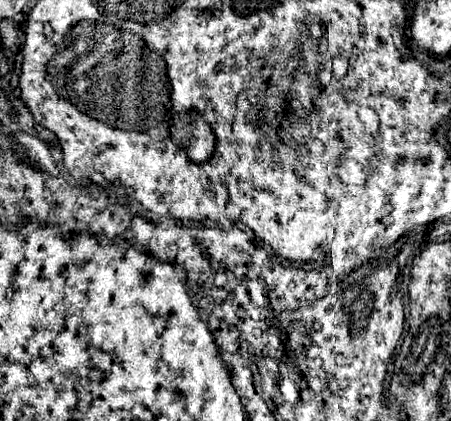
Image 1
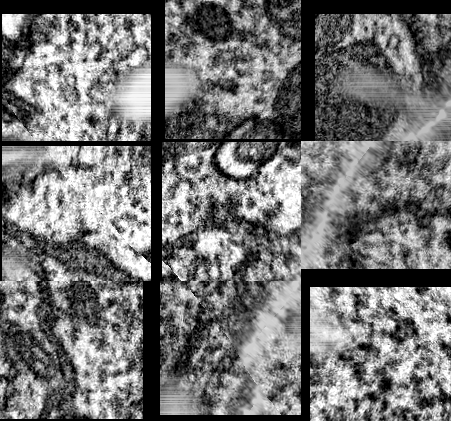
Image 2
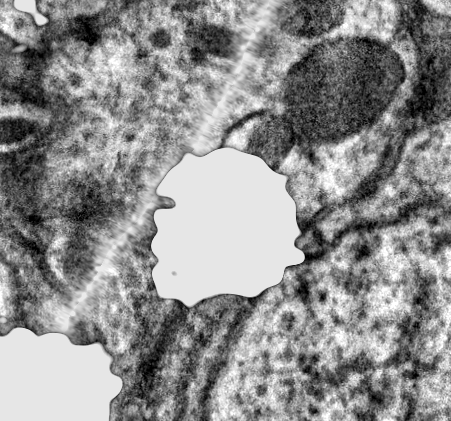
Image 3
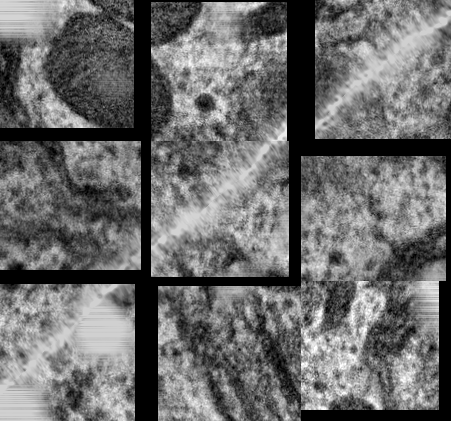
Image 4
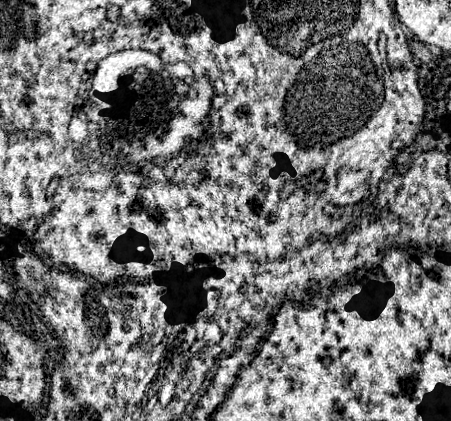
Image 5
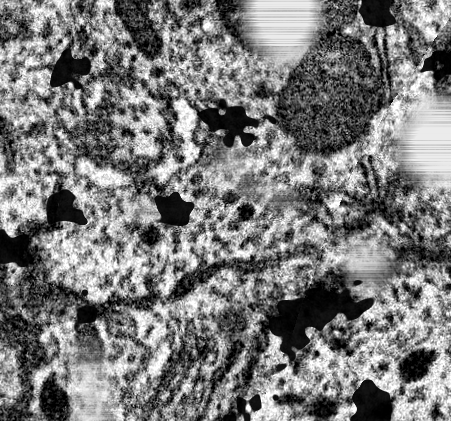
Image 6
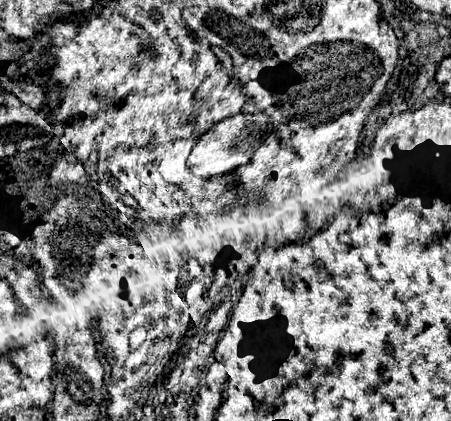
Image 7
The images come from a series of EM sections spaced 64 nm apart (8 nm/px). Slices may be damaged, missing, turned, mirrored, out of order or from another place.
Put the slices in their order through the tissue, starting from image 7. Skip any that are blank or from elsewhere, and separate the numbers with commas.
7, 3, 2, 1, 4, 5, 6

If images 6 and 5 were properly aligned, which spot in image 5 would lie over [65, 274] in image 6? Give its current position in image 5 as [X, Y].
[64, 259]

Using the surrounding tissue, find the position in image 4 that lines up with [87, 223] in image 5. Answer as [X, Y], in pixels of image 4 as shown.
[345, 245]

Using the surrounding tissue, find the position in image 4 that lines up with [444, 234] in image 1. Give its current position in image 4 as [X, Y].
[434, 249]

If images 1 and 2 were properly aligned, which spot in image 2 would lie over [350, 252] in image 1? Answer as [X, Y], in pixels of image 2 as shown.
[108, 260]

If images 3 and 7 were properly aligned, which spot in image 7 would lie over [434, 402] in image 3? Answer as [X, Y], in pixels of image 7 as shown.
[431, 389]

